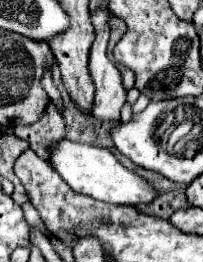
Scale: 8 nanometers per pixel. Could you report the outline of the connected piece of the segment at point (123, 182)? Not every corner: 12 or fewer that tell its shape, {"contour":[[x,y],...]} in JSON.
{"contour":[[52,146],[50,164],[80,194],[150,204],[154,186],[100,146]]}

